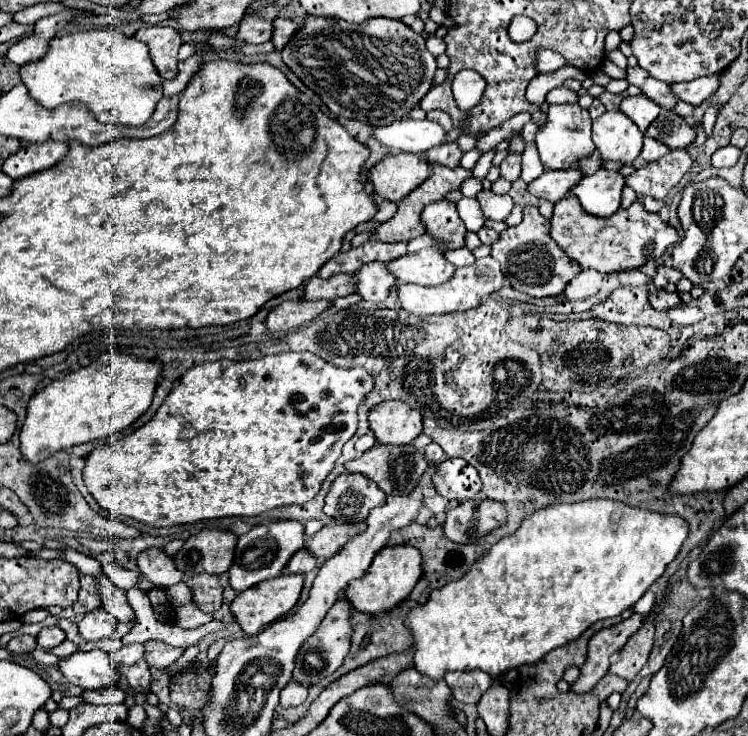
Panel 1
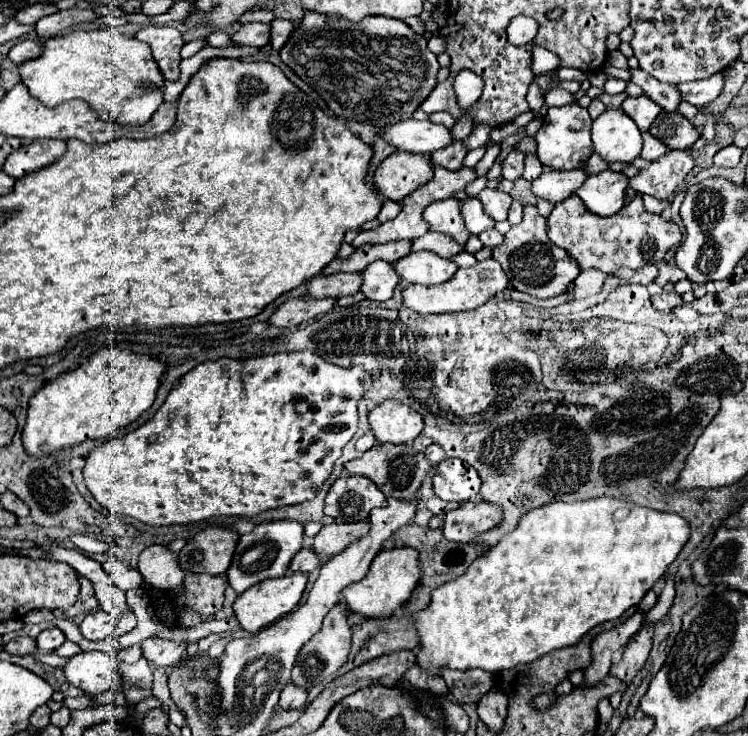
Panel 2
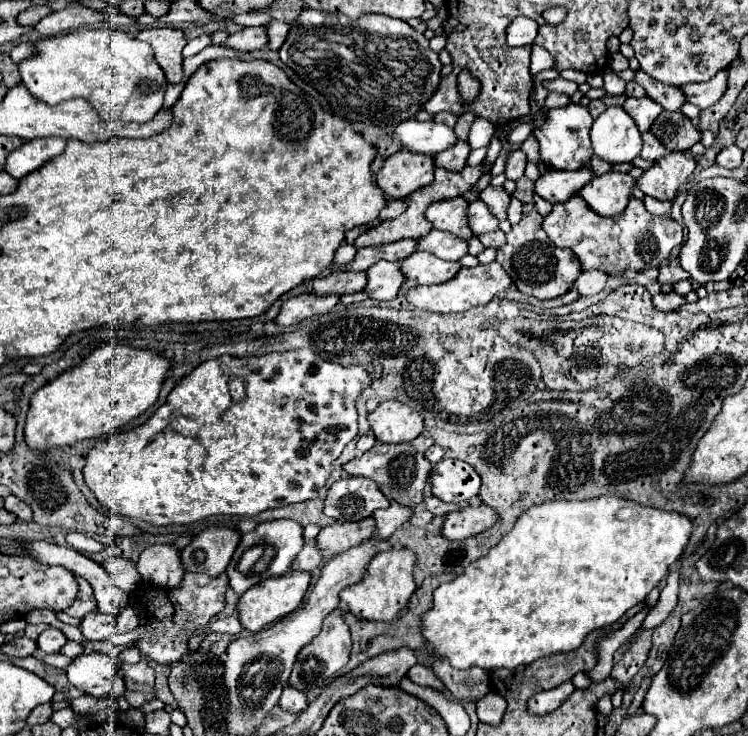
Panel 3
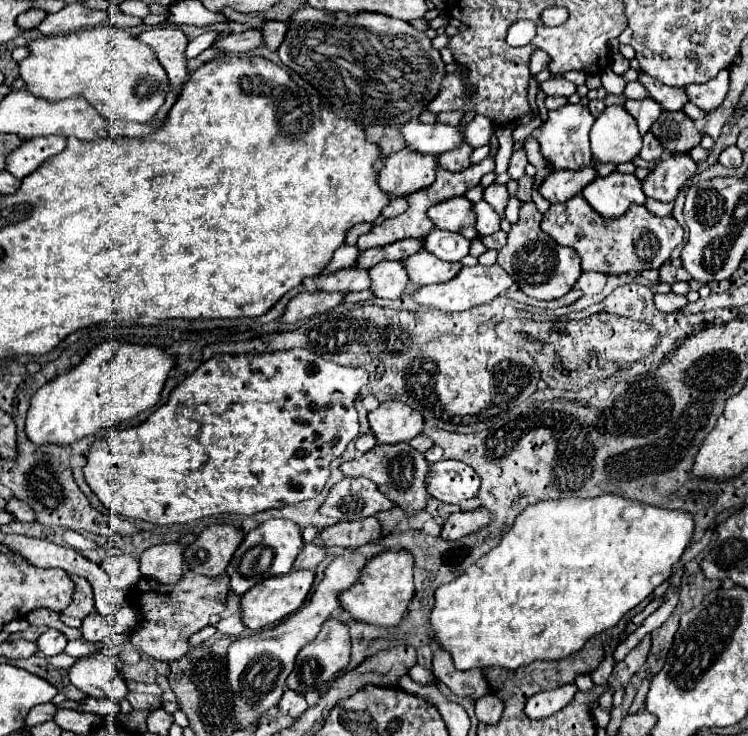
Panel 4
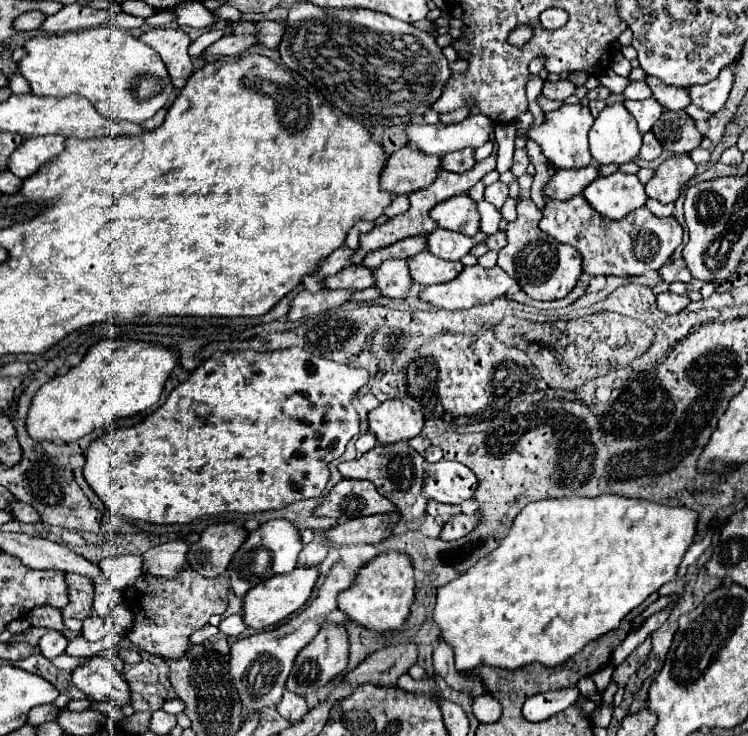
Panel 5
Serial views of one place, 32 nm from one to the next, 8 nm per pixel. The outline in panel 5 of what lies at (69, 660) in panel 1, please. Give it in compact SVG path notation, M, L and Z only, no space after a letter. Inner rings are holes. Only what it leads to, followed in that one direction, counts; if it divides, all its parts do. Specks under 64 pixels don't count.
M100 654L76 666L72 670L72 682L78 690L82 690L88 698L94 698L96 702L112 700L118 706L130 702L126 680L120 672L116 672L112 662Z

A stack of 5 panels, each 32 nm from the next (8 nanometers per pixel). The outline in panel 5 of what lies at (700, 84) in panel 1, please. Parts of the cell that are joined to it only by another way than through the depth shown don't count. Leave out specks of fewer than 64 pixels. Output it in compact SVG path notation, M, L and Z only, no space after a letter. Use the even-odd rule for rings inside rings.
M724 68L718 74L718 78L714 78L710 84L688 88L688 94L690 94L692 104L714 114L714 112L724 108L724 102L730 94L730 88L732 88L732 68Z

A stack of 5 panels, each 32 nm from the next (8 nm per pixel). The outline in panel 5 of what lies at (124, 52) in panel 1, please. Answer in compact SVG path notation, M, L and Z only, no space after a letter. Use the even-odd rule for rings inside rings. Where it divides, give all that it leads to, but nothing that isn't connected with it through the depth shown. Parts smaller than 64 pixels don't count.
M116 26L30 38L24 48L28 54L18 66L36 96L66 98L78 94L88 98L102 116L138 124L152 118L168 98L176 98L176 90L160 56L128 30Z

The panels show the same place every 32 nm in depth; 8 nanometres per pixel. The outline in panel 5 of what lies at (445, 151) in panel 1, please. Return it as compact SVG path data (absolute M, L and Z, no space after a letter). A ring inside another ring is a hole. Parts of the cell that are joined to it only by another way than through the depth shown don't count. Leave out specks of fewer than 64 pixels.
M462 148L442 156L442 168L448 172L466 172L474 166L474 148Z

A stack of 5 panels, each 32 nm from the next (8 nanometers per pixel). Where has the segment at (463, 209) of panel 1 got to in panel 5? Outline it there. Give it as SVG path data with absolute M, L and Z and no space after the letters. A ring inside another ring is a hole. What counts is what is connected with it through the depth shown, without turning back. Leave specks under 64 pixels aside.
M486 200L478 202L476 210L480 212L480 232L484 232L484 234L498 232L498 222L502 220L500 212L492 204L488 204Z

